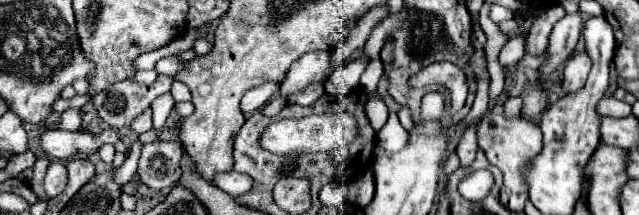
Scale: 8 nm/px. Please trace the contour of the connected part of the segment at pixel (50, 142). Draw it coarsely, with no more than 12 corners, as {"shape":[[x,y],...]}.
{"shape":[[106,127],[98,133],[48,129],[42,153],[54,159],[88,157],[122,137]]}

